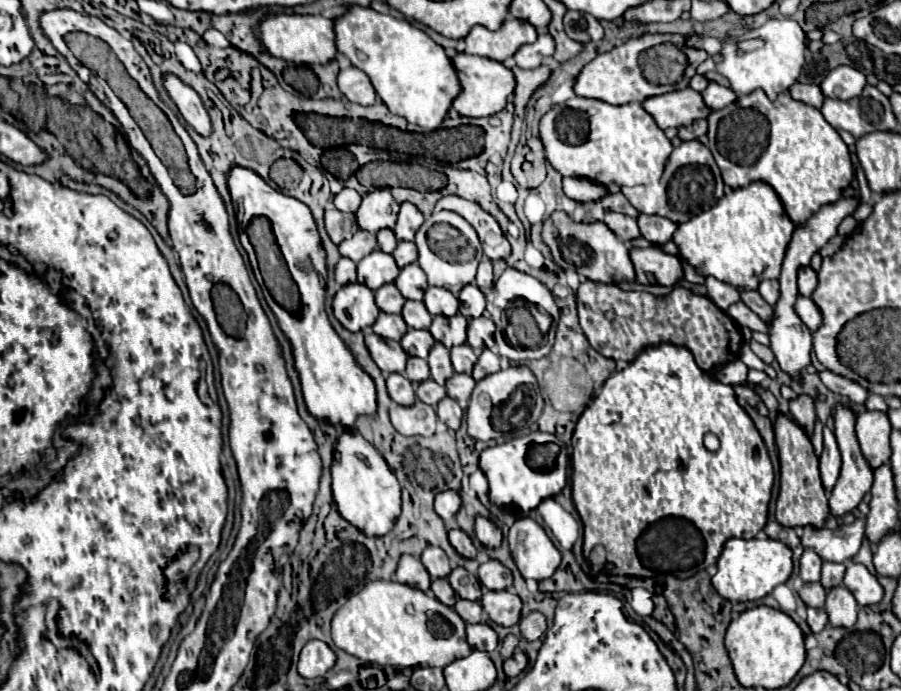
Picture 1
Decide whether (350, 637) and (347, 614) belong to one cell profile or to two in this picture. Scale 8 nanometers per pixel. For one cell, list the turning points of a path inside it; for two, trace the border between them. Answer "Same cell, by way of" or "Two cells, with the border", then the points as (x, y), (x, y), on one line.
Same cell, by way of (349, 637)

